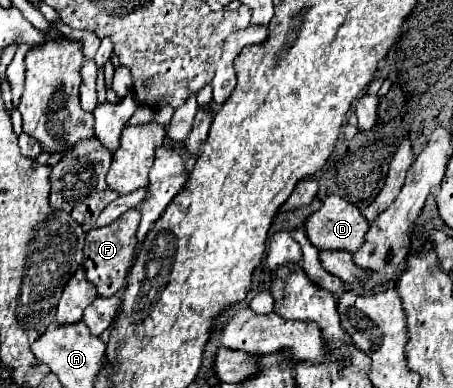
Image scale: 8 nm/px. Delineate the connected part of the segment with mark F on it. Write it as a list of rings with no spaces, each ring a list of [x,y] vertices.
[[[130,208],[118,220],[114,220],[110,226],[86,232],[84,270],[86,270],[88,282],[92,282],[96,286],[100,298],[114,296],[118,290],[124,288],[126,272],[128,272],[128,268],[132,266],[132,260],[134,260],[138,224],[140,224],[140,212],[136,208]]]

